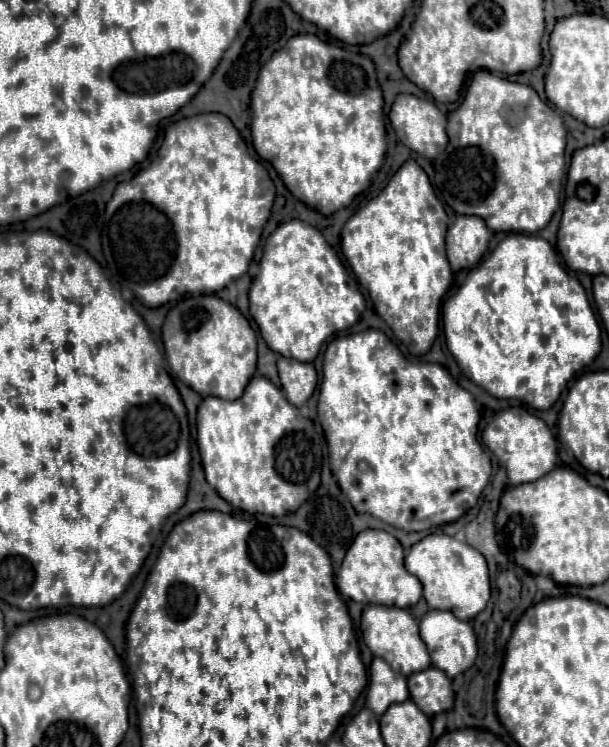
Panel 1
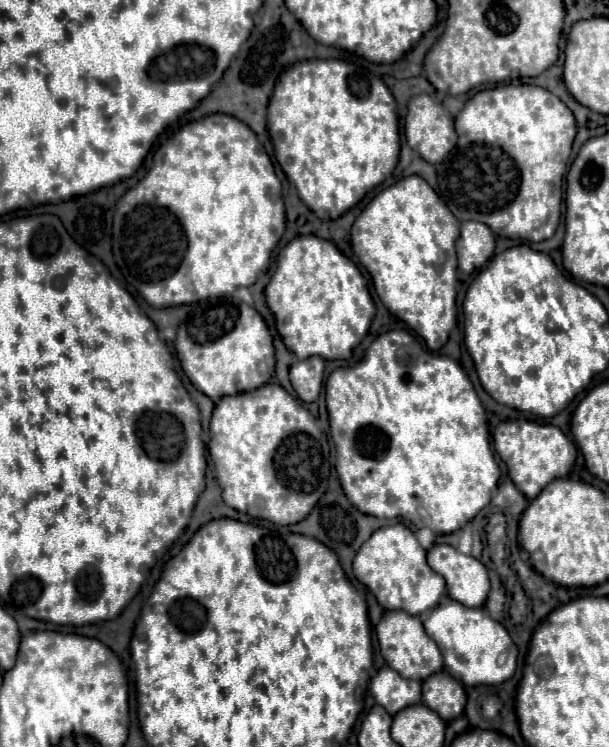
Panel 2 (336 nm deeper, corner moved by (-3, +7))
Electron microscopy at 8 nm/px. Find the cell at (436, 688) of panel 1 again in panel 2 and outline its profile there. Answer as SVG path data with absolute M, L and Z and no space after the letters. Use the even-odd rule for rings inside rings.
M440 670L422 682L422 702L442 720L450 722L462 716L466 692L456 678L452 678L446 670Z

